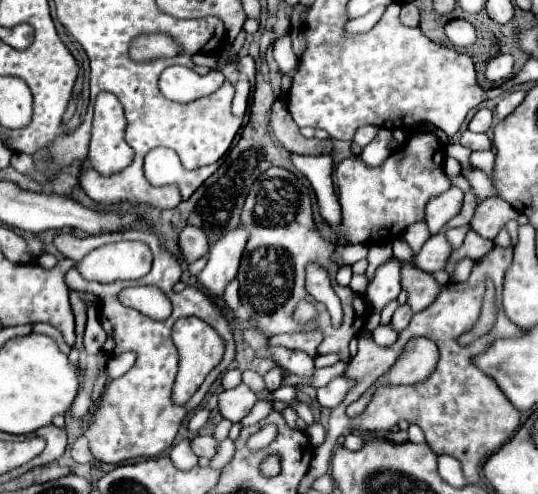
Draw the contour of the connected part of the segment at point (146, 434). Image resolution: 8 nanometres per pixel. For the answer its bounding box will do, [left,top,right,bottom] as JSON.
[66,249,234,463]

